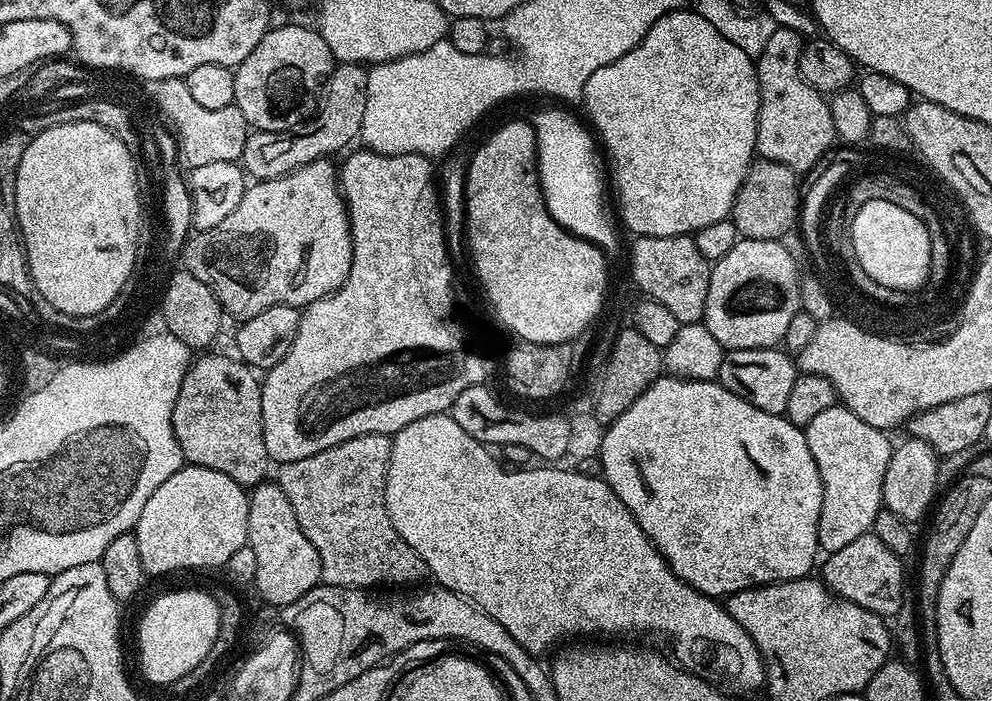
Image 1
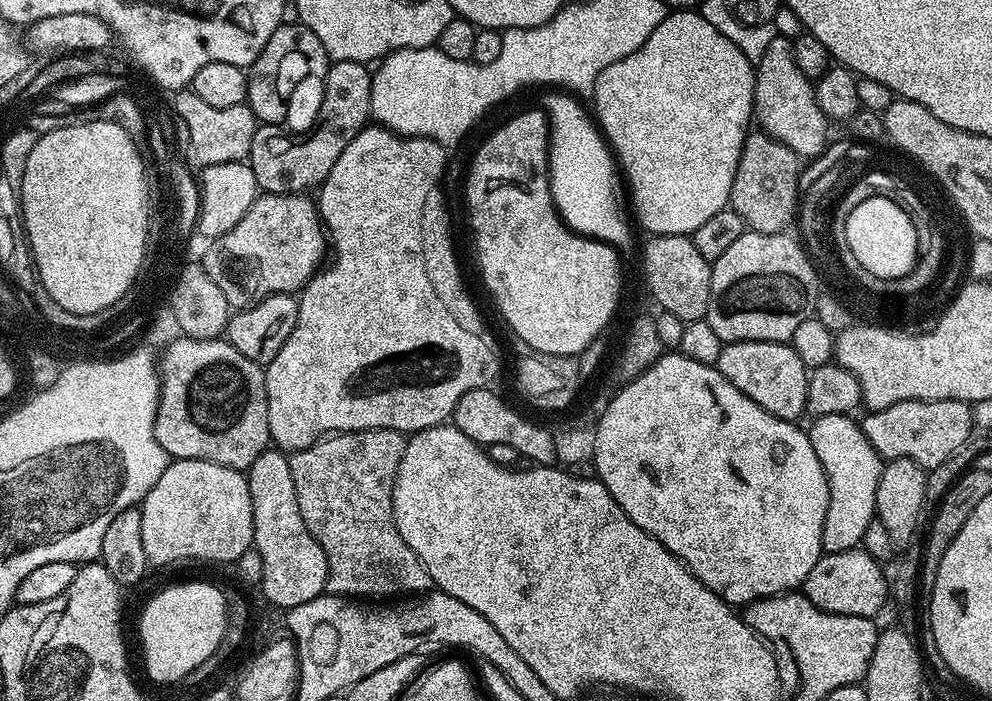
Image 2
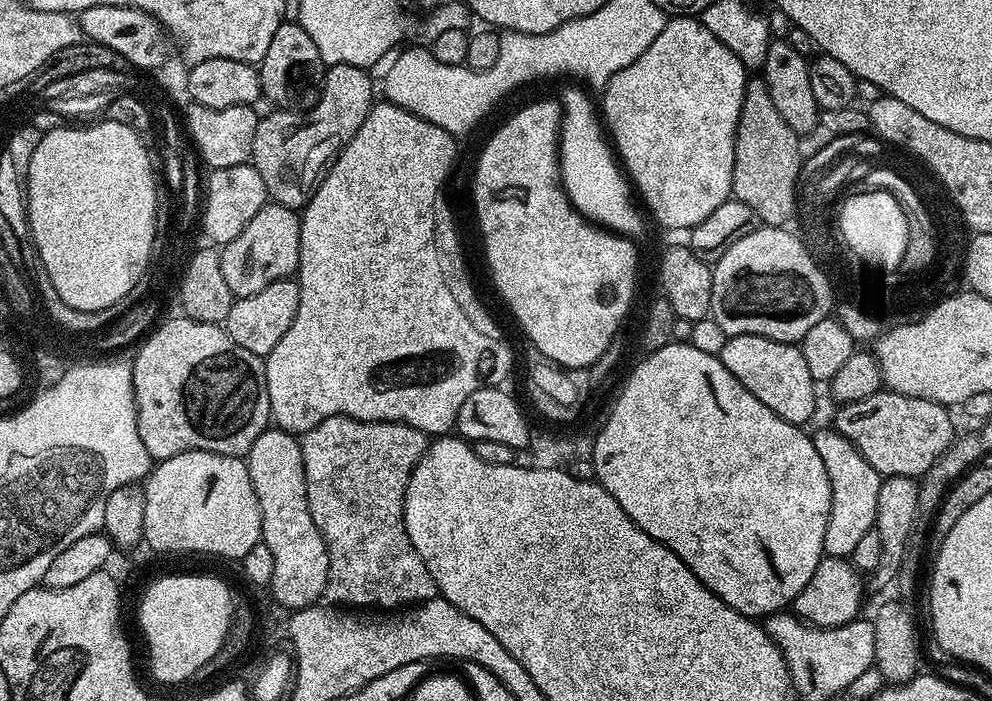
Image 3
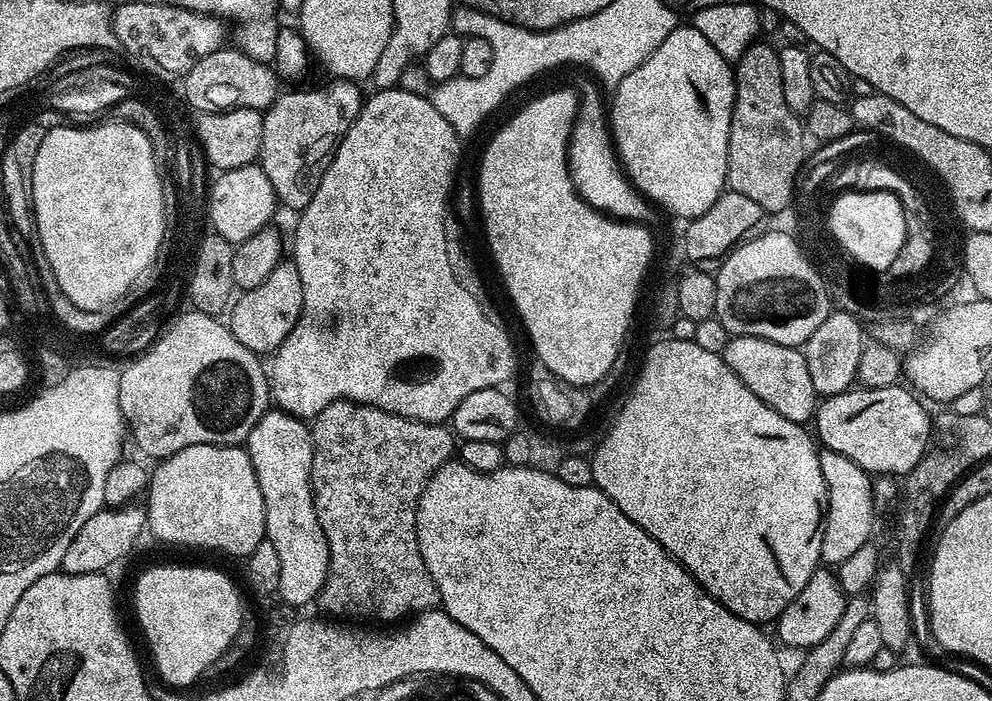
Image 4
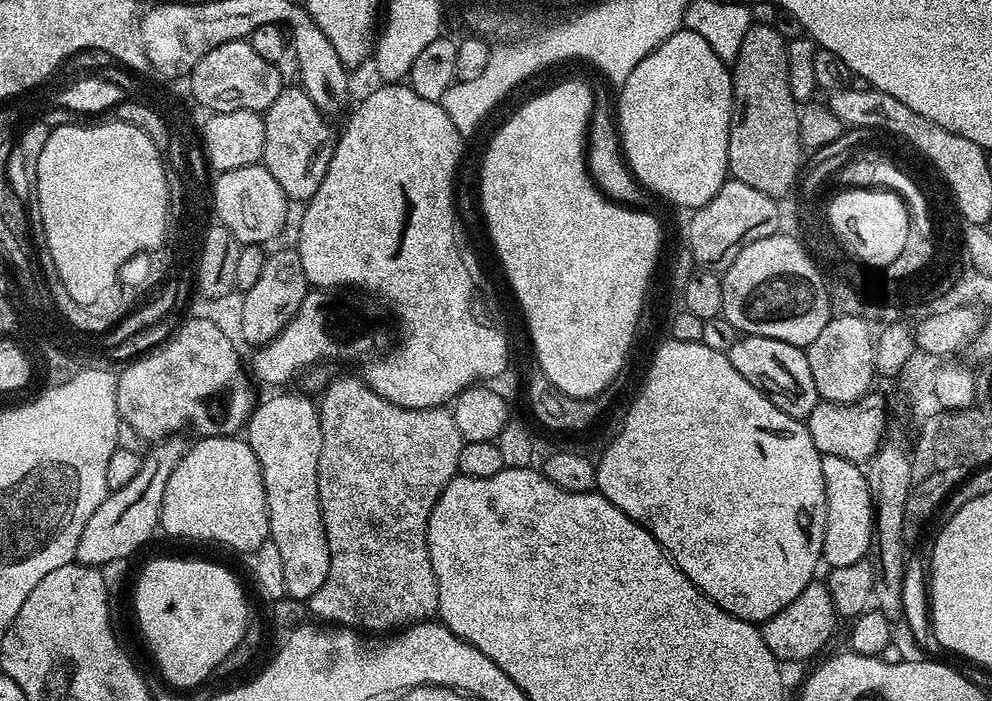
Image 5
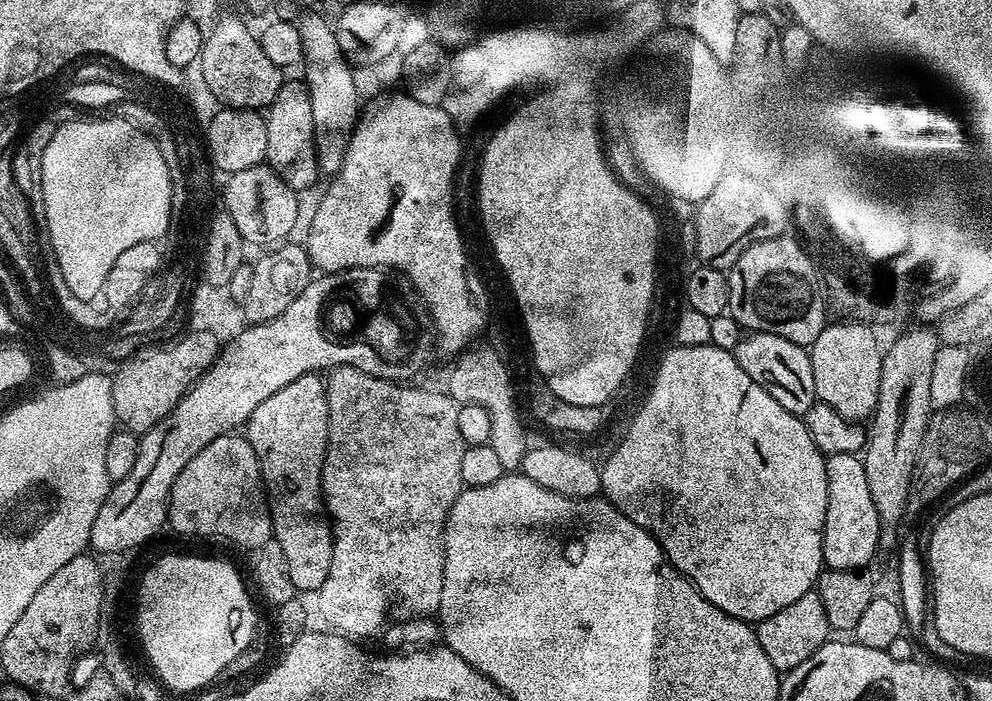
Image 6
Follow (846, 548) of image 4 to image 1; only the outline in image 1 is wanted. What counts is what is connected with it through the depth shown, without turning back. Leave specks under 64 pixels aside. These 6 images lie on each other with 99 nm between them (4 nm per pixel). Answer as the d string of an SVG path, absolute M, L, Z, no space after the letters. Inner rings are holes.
M843 406L822 410L822 414L815 416L814 422L810 422L804 429L810 454L814 454L814 462L822 478L822 510L818 518L818 545L825 553L842 550L842 546L850 546L854 538L862 538L862 534L872 531L874 518L883 505L883 479L894 449L893 441L888 441L888 436L887 431L862 422L858 414Z

